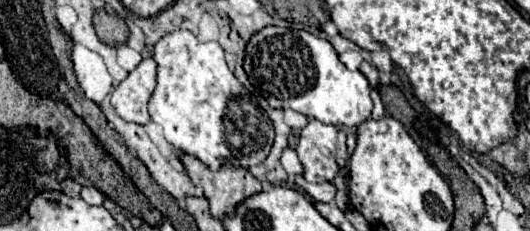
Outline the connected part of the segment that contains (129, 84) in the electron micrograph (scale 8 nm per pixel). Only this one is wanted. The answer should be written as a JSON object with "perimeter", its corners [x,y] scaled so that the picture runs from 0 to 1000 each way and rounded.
{"perimeter":[[[268,255],[268,273],[215,385],[211,463],[234,524],[264,541],[283,524],[279,429],[294,385],[294,290],[291,255]]]}

